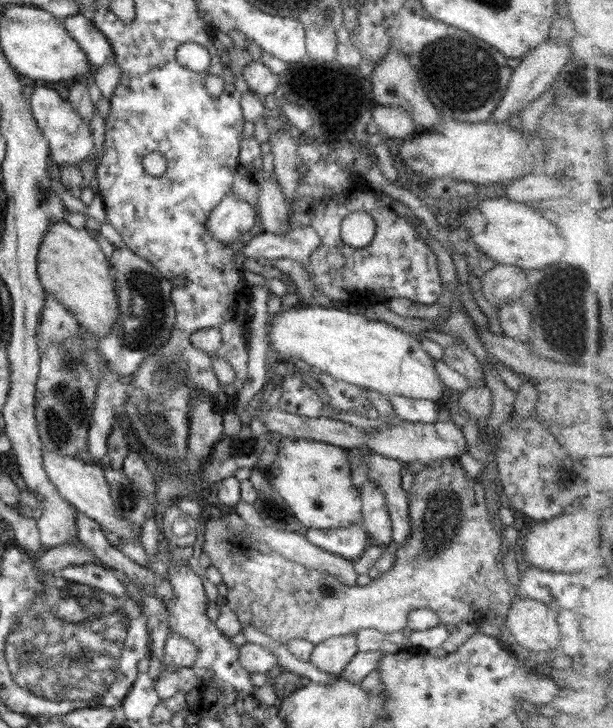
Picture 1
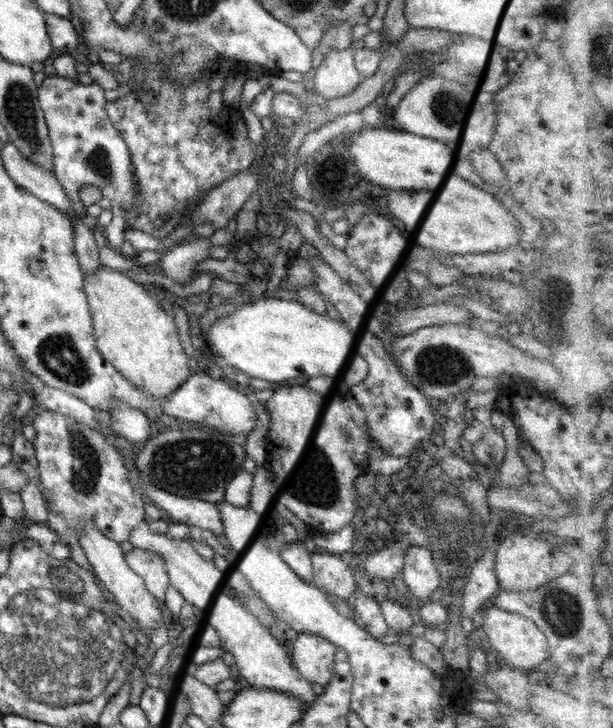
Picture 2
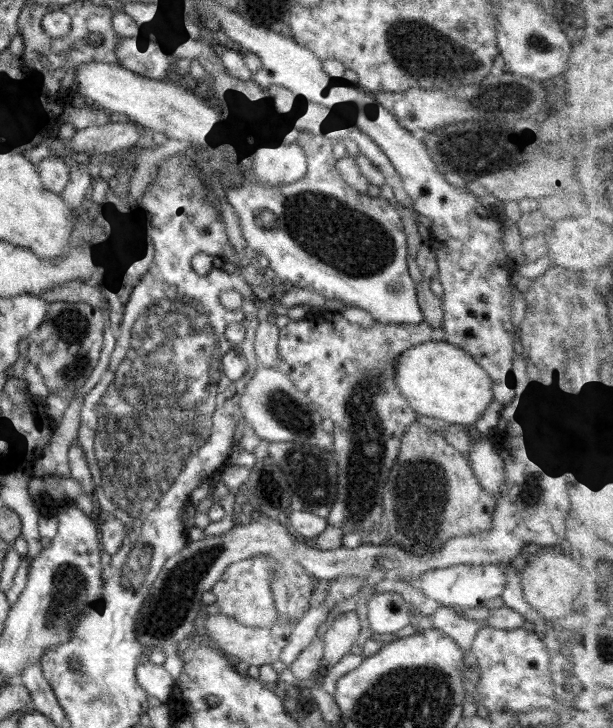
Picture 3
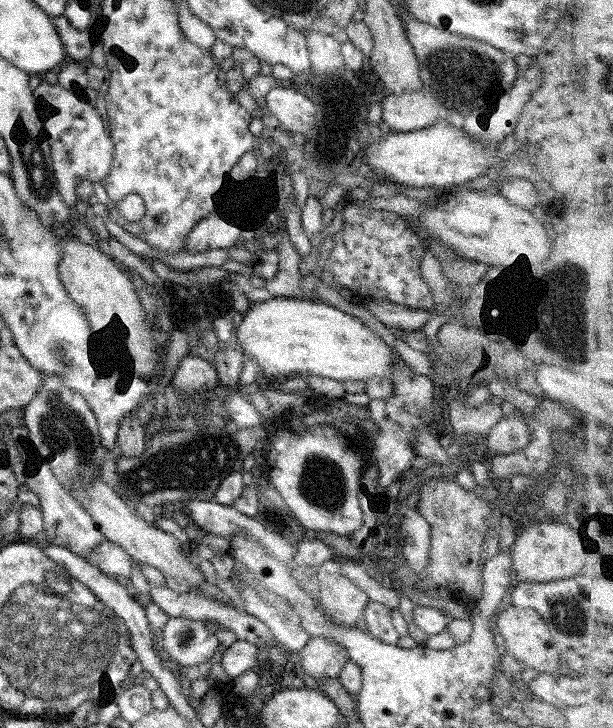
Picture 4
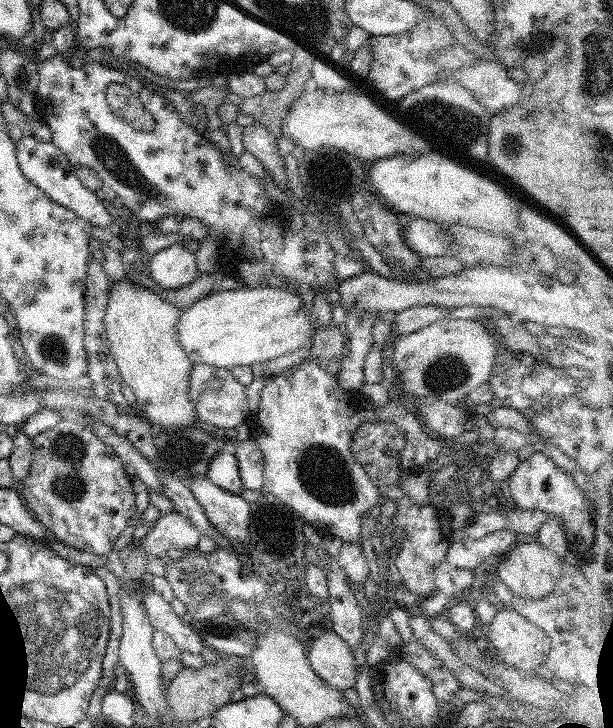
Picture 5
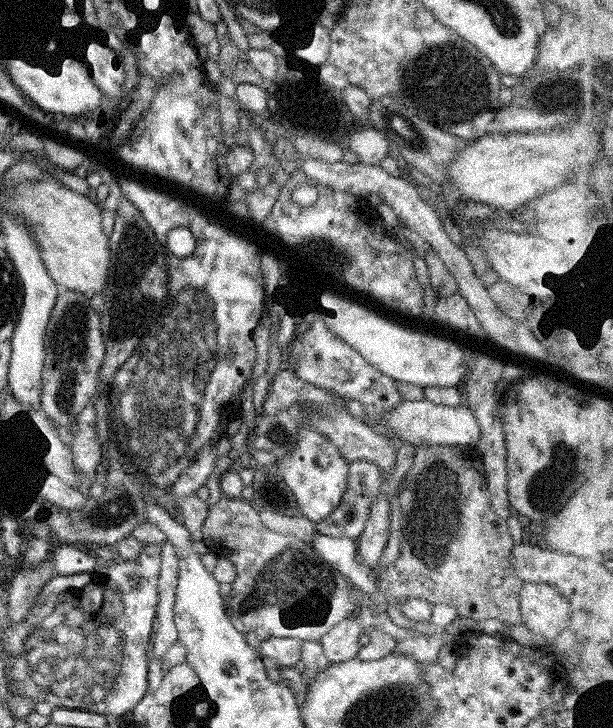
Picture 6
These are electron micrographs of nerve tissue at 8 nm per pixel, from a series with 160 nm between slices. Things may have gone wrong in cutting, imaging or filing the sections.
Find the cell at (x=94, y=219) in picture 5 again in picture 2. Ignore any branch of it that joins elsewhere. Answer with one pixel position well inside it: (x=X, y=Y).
(x=42, y=185)

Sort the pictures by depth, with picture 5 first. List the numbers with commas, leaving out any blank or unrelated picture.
5, 2, 4, 1, 6, 3

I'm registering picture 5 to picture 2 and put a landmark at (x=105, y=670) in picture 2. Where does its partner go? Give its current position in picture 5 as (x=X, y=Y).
(x=90, y=660)

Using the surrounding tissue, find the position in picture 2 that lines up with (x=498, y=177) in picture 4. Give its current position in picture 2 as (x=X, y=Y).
(x=487, y=171)

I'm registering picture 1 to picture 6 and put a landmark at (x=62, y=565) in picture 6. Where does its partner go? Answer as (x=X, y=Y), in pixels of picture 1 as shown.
(x=59, y=573)

